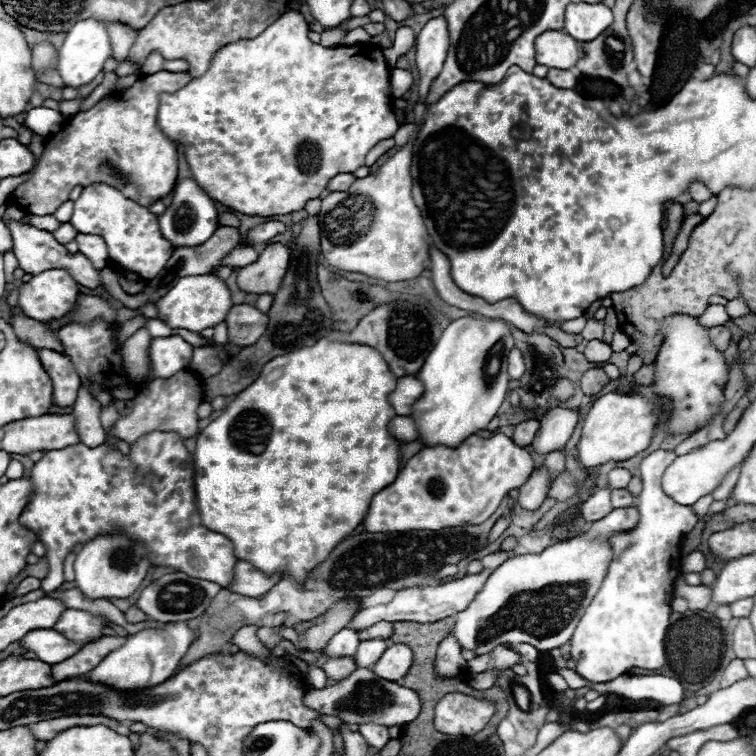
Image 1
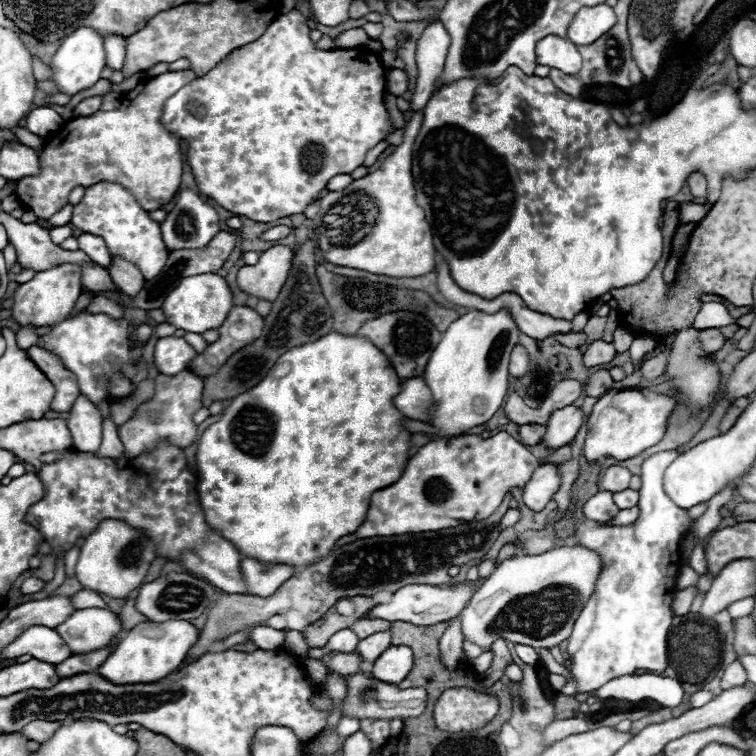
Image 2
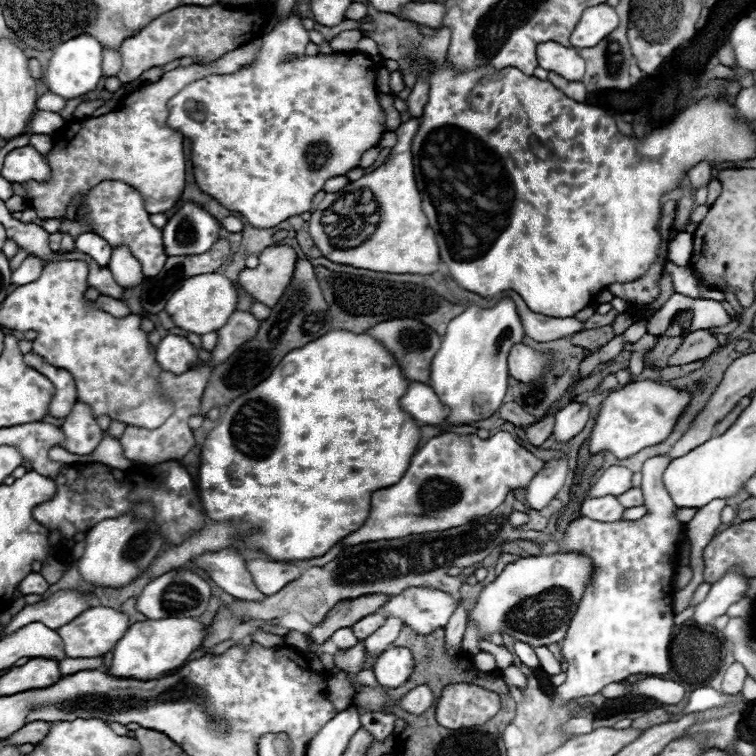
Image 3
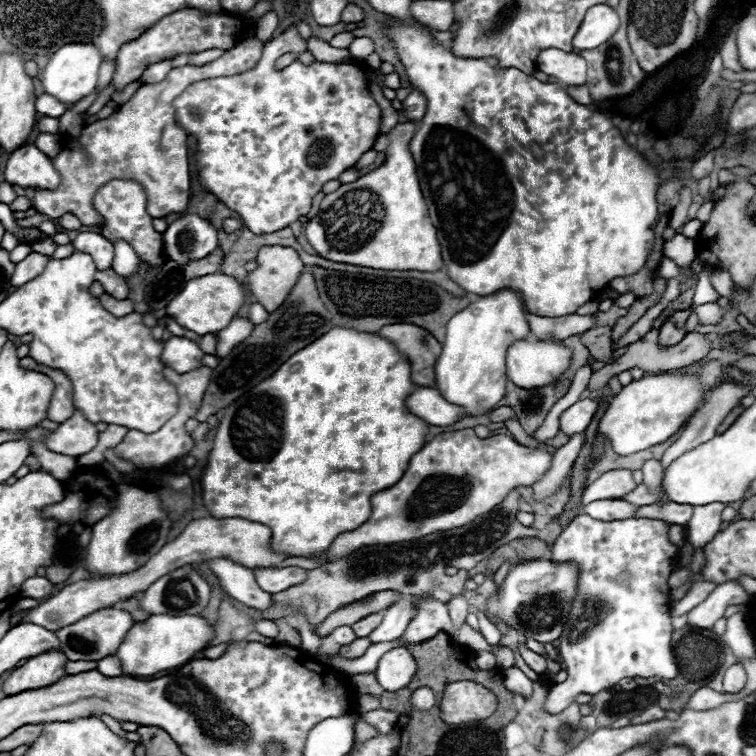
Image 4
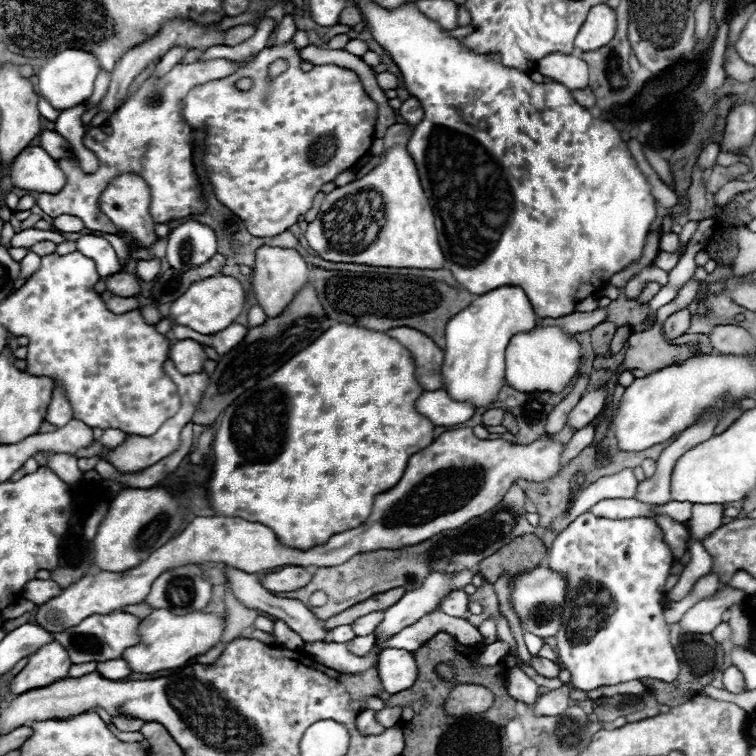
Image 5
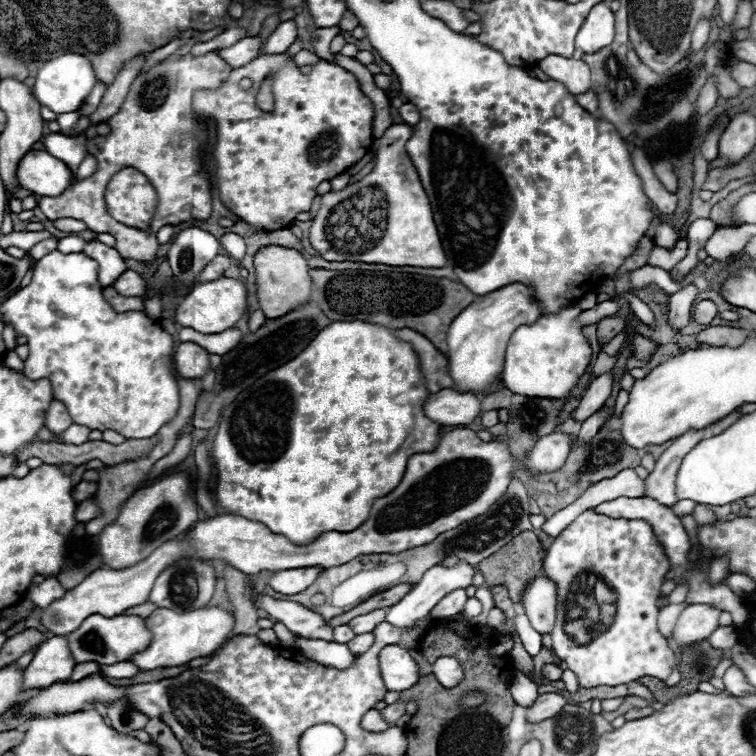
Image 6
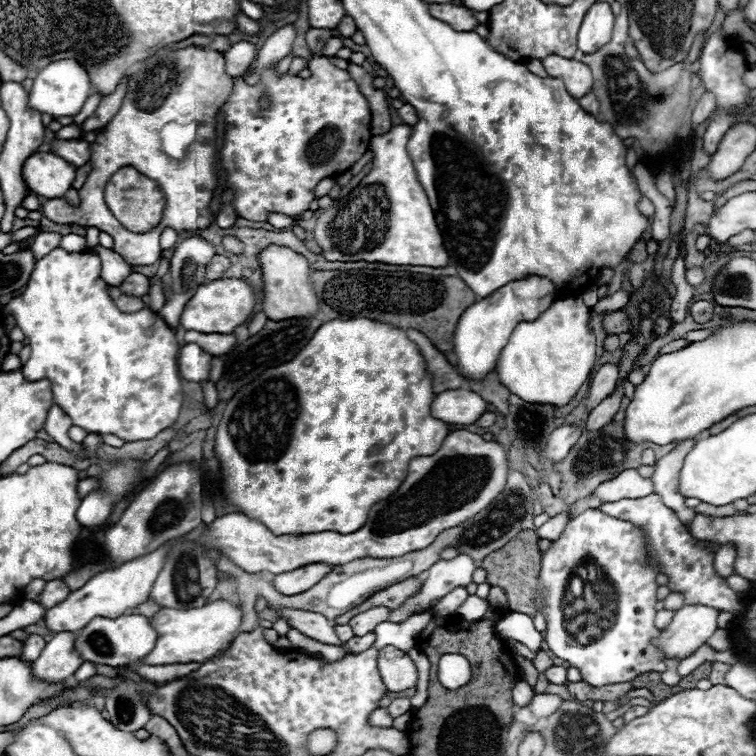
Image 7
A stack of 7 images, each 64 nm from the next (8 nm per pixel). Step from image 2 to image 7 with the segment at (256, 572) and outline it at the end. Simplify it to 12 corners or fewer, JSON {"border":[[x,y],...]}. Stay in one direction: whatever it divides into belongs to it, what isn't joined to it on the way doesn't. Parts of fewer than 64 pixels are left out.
{"border":[[310,564],[274,576],[282,594],[300,594],[318,584],[334,566]]}

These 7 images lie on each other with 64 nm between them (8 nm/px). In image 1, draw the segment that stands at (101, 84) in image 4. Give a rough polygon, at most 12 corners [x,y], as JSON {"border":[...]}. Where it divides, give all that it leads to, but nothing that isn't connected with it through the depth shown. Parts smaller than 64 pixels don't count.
{"border":[[110,24],[112,58],[126,60],[138,30]]}

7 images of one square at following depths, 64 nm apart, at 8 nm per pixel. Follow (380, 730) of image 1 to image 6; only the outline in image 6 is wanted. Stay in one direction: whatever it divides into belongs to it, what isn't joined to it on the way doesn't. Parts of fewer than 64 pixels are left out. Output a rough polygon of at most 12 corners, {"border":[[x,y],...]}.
{"border":[[406,702],[388,704],[382,710],[386,722],[406,714]]}

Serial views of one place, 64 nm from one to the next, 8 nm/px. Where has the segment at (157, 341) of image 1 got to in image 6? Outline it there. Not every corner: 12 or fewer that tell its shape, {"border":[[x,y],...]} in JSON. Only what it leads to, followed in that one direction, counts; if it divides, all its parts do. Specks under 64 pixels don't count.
{"border":[[182,342],[174,366],[182,378],[204,378],[210,354],[194,342]]}

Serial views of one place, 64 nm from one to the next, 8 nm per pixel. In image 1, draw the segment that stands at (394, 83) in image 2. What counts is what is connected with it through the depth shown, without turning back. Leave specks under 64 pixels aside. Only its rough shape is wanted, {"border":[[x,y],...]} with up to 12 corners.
{"border":[[400,68],[390,70],[394,98],[410,90],[412,74]]}

